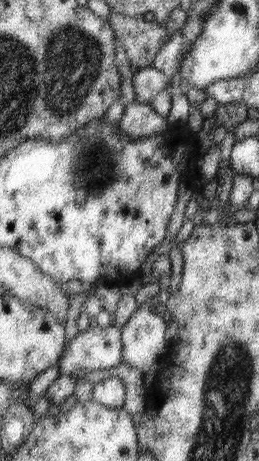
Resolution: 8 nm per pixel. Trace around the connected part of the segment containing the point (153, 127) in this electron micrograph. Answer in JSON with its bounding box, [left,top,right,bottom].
[119,99,169,140]

